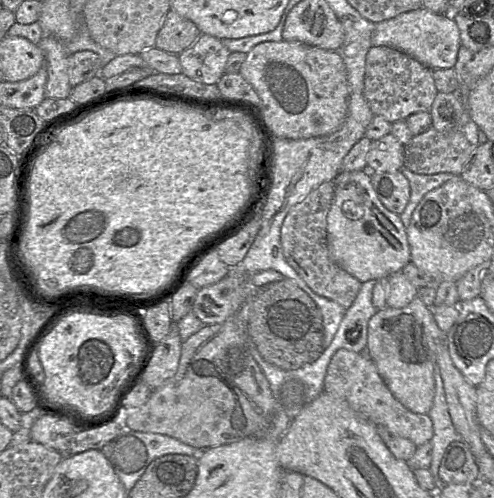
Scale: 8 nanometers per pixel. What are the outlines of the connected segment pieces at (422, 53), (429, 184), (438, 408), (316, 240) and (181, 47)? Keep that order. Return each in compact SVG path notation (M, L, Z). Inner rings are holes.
M426 8L400 14L375 23L371 37L372 47L387 46L414 58L430 70L453 68L460 48L460 33L454 19Z
M403 167L400 170L401 173L407 178L410 184L410 197L404 211L399 215L405 228L408 227L413 211L419 204L423 196L441 186L445 182L461 177L452 173L437 173L437 174L416 174L409 169Z
M436 366L434 370L435 395L433 405L427 414L433 423L434 435L429 441L432 443L432 461L430 471L439 482L439 467L443 455L448 446L455 441L461 441L462 437L456 431L446 401L440 370Z
M327 181L294 205L282 223L280 241L285 260L310 289L348 309L360 290L361 282L342 269L329 256L326 219L333 196L334 182Z
M170 10L156 36L155 47L178 55L190 47L200 35L200 30L192 21Z

